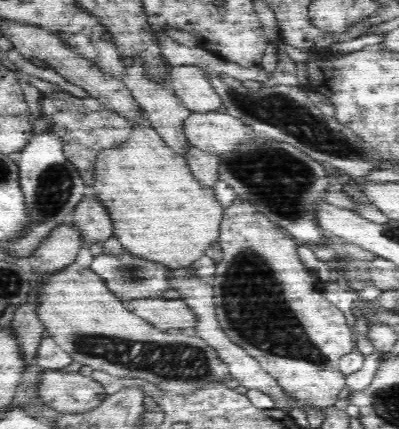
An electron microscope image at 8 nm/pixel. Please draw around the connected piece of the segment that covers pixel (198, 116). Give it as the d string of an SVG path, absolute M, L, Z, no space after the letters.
M218 111L191 112L184 120L183 130L192 147L217 156L257 134L241 120Z

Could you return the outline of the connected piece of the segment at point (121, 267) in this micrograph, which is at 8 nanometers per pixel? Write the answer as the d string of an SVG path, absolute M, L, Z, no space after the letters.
M128 251L122 252L120 256L106 254L104 252L98 257L94 257L90 269L99 273L105 281L108 288L122 300L134 300L139 298L162 297L171 286L167 281L167 272L170 271L162 264L152 263L145 259L137 259L136 256L129 255Z

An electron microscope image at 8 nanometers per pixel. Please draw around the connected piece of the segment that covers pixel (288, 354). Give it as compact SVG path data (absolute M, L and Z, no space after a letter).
M240 200L232 202L232 205L228 206L223 212L220 237L218 240L222 249L222 262L217 264L216 271L212 276L212 283L214 307L221 331L224 332L224 335L230 341L236 343L238 347L242 347L256 360L262 371L266 371L270 376L276 379L287 396L292 396L292 398L296 398L296 400L302 401L302 403L308 403L308 405L312 405L316 408L335 406L336 400L345 394L342 390L345 385L345 374L339 369L339 361L342 356L356 350L355 336L348 327L348 322L346 322L342 311L338 310L334 304L330 304L330 302L324 298L324 294L322 294L322 284L320 284L318 280L312 280L312 278L310 278L310 272L302 266L302 262L300 262L300 258L296 252L298 244L287 233L284 233L282 229L277 228L269 219L265 219L264 215L254 211L248 203L243 203Z

